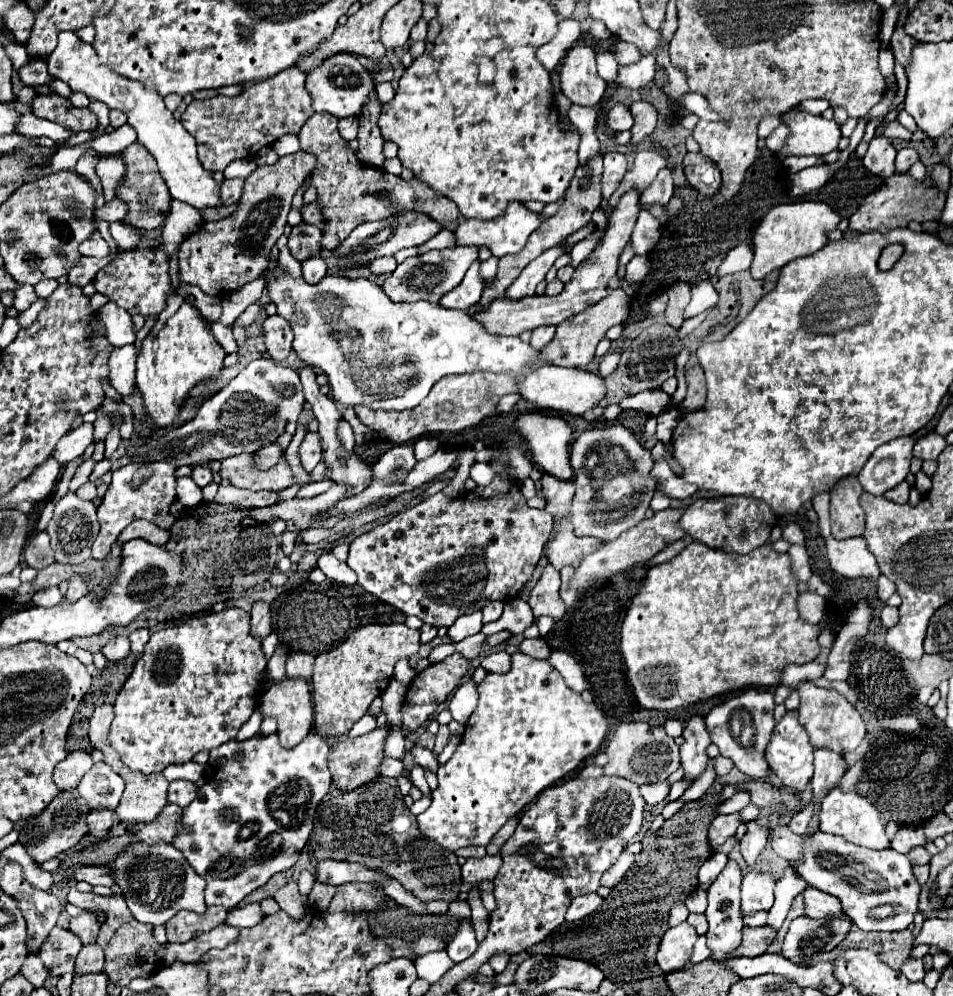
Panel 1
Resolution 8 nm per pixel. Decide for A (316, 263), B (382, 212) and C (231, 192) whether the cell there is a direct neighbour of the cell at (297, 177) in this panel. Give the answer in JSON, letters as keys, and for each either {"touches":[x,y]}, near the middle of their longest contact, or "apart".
{"A":"apart","B":{"touches":[313,156]},"C":{"touches":[241,191]}}

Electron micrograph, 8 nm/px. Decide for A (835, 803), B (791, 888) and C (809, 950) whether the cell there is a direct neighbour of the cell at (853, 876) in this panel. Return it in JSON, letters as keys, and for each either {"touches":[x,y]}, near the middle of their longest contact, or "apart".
{"A":{"touches":[852,842]},"B":{"touches":[800,876]},"C":{"touches":[849,918]}}

